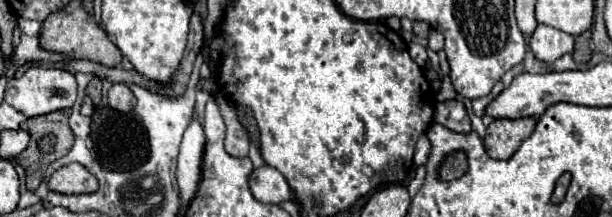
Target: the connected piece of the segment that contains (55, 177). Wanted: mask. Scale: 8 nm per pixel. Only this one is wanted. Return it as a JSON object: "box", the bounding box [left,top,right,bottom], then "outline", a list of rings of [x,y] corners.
{"box":[48,163,98,195],"outline":[[[70,163],[52,173],[48,187],[56,193],[74,195],[74,193],[92,193],[98,189],[96,177],[80,163]]]}

